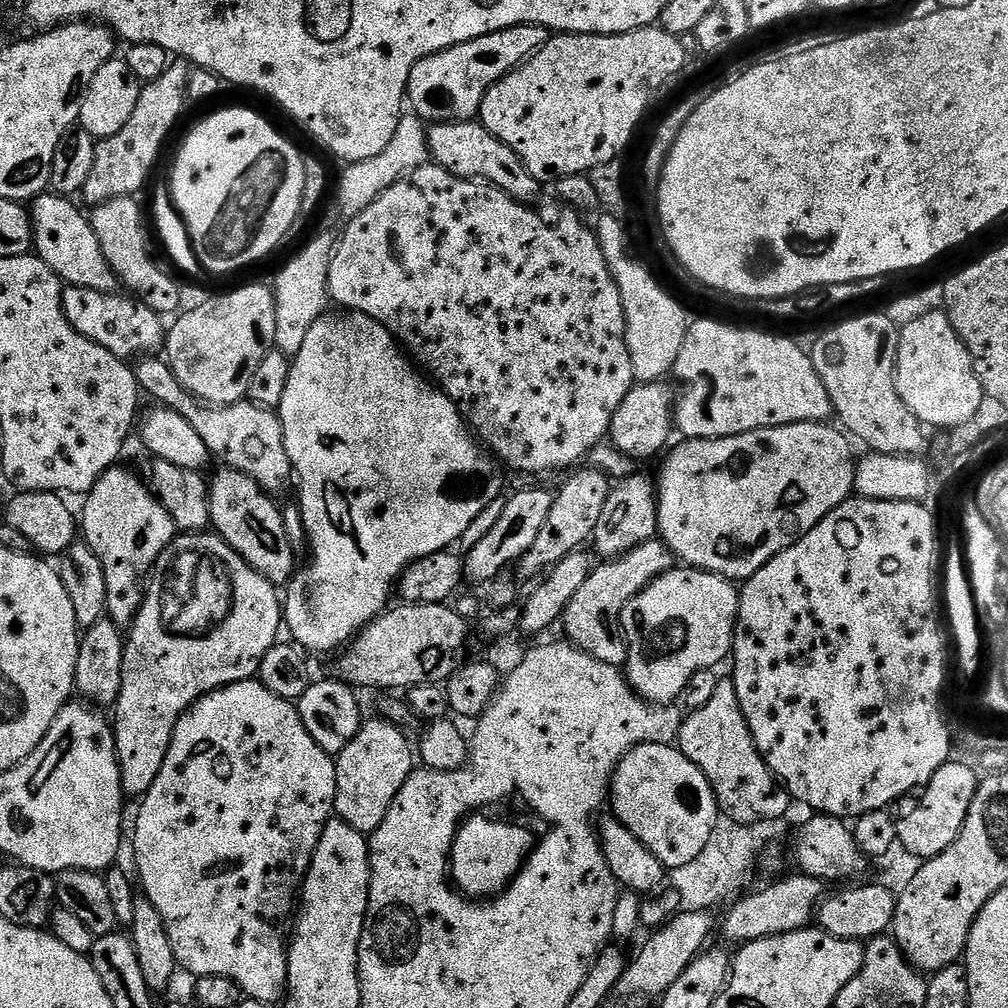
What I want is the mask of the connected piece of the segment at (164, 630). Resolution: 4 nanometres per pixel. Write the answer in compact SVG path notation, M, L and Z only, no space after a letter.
M189 532L180 534L173 539L172 543L162 550L162 554L157 558L156 565L150 573L150 579L146 584L144 601L138 610L136 619L132 621L126 632L124 646L124 661L122 662L121 690L114 703L114 731L116 734L116 753L120 763L120 777L124 787L125 797L143 798L154 786L154 778L158 778L158 770L162 770L162 762L166 762L166 754L170 750L170 742L178 722L182 718L185 710L201 700L206 694L210 694L219 688L225 688L231 684L237 684L243 680L253 679L259 673L262 658L266 658L268 651L278 643L279 632L282 632L282 596L277 585L271 584L258 570L254 570L248 565L235 550L230 547L219 535L208 532Z

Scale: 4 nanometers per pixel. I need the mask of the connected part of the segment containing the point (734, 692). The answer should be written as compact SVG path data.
M721 678L710 702L683 717L678 747L710 782L721 813L734 823L755 825L766 819L785 819L790 797L778 783L767 762L760 757L758 746L746 726L738 702L738 690L731 678Z

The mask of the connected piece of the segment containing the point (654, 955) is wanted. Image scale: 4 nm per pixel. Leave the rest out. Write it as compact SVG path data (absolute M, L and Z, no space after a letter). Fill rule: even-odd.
M679 911L663 927L655 929L649 935L652 937L641 946L640 953L627 961L622 978L615 986L615 995L624 1000L632 1000L635 996L663 996L674 982L678 982L678 978L682 978L682 970L686 970L686 966L705 951L708 935L712 932L712 915L711 911Z

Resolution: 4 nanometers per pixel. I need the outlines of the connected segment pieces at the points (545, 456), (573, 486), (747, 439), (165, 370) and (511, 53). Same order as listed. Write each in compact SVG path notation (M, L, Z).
M429 162L394 182L394 186L390 186L390 190L370 202L366 210L347 221L348 229L345 230L344 237L339 237L336 250L332 254L328 295L333 305L341 304L341 309L355 310L377 320L411 353L417 365L423 368L424 364L423 371L456 403L456 409L470 425L471 431L487 445L491 455L501 465L509 464L516 472L556 472L559 468L571 469L581 463L579 460L603 436L605 439L609 435L612 419L622 398L626 398L626 394L634 387L630 350L626 346L626 314L620 291L614 273L609 270L602 254L595 231L589 225L587 228L584 220L581 213L564 210L551 224L550 221L543 220L532 206L515 200L494 185L455 176L453 172L439 168L435 162Z
M583 468L576 470L581 472L573 471L573 476L561 486L560 493L557 491L553 495L546 526L542 526L538 538L534 538L534 546L526 550L526 554L518 562L522 579L535 581L541 574L555 568L558 562L562 562L562 558L566 558L571 552L581 551L585 547L584 543L587 545L591 541L614 484L613 481L608 481L608 476L602 469Z
M815 420L787 424L777 428L759 428L753 432L743 432L737 436L723 436L713 440L685 439L680 442L684 444L678 445L672 453L669 451L663 457L664 465L660 468L660 476L658 475L656 505L658 506L659 539L663 540L665 546L672 551L673 557L681 565L701 568L703 572L713 572L733 582L749 580L758 570L762 570L762 566L766 566L766 562L773 560L780 552L785 552L792 544L797 544L806 533L814 530L814 526L818 526L818 522L826 519L839 504L844 503L853 495L858 456L852 453L853 441L839 427L831 428L830 425L831 423Z
M149 354L139 357L138 363L135 365L136 383L139 384L141 393L145 397L148 396L157 405L174 410L178 414L182 414L182 418L186 418L186 422L190 422L190 426L194 426L194 431L198 433L198 438L202 438L202 442L206 442L209 453L213 457L220 459L221 465L238 470L242 474L246 474L250 478L254 478L254 482L258 482L260 487L269 494L277 494L287 486L288 480L293 479L294 473L292 463L290 462L290 454L286 454L286 438L282 430L282 422L279 415L271 408L261 408L259 404L253 404L247 399L239 400L236 404L221 404L219 406L209 406L191 396L189 392L182 386L182 382L178 382L178 378L172 373L172 368L168 365L167 359L161 358L156 354Z
M519 24L494 34L486 34L482 38L474 38L470 42L462 42L458 46L450 46L446 50L434 53L433 56L422 58L410 70L408 79L407 103L411 111L425 122L443 122L445 120L476 120L480 107L490 90L503 76L508 76L524 61L529 60L550 39L547 28L537 24Z

